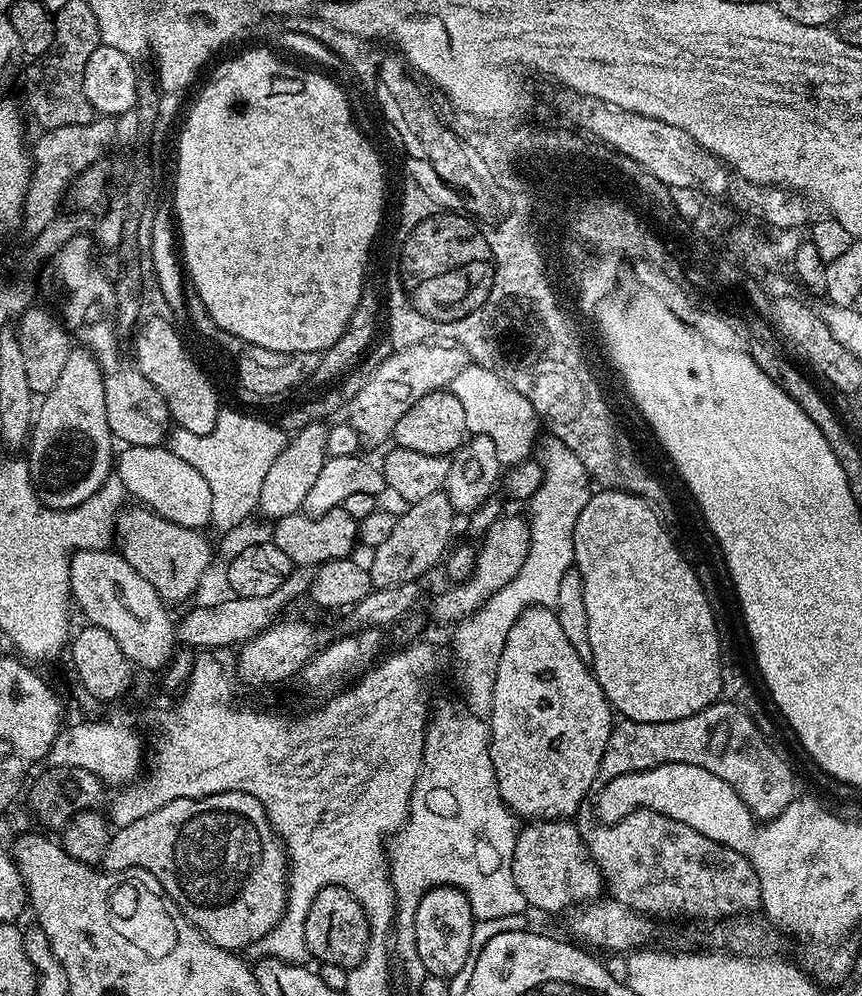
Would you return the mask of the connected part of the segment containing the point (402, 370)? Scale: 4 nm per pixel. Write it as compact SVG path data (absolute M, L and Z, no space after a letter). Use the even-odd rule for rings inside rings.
M427 342L406 349L395 349L386 362L374 370L366 386L362 386L362 390L358 390L358 394L354 394L352 401L347 404L347 423L358 430L365 445L391 441L398 426L398 418L402 418L402 414L406 414L406 410L410 410L418 398L426 398L426 394L447 389L469 363L468 355L459 346Z

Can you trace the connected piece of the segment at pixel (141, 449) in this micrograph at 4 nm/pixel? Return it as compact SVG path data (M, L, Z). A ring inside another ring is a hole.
M127 445L117 455L114 470L117 479L123 482L125 491L136 496L143 505L159 513L165 520L184 528L203 529L211 523L213 514L213 494L206 478L194 470L166 446L154 447Z

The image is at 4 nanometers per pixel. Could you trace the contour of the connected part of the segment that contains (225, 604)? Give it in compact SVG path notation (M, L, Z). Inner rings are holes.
M317 564L295 565L278 590L268 594L266 598L227 598L221 604L208 604L205 608L192 608L178 624L178 640L182 645L193 644L196 650L221 650L227 644L241 645L271 627L273 620L284 608L300 596L311 591L314 578L319 572Z

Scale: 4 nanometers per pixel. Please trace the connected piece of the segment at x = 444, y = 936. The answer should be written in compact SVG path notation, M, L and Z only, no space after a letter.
M447 886L429 888L425 892L416 911L414 938L418 958L427 975L453 978L452 976L458 975L460 971L463 973L469 967L470 957L474 952L472 924L474 925L472 907L465 892Z

